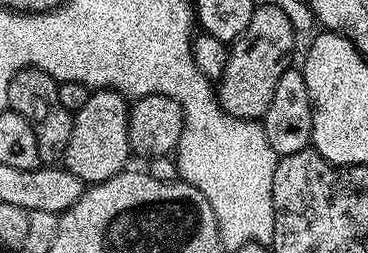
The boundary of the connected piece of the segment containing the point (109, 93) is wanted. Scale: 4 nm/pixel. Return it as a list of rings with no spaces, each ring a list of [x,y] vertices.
[[[112,89],[92,91],[82,108],[74,113],[70,143],[64,152],[63,168],[88,185],[110,179],[129,168],[128,157],[133,156],[128,134],[128,111],[130,105],[121,93]]]

